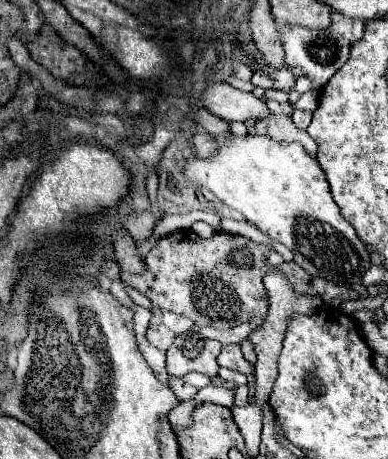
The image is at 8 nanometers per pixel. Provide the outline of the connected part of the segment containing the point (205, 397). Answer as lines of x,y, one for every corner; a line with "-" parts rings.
205,387
205,389
199,389
197,397
195,397
195,405
201,405
201,403
213,403
219,405
225,405
225,407
233,407
233,399
235,399
235,389
229,389
229,387

